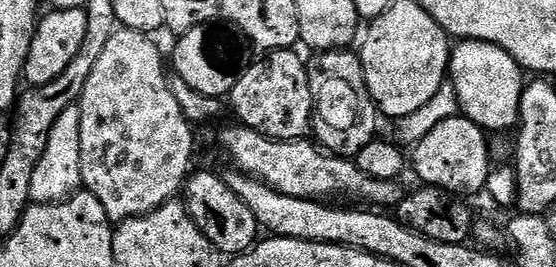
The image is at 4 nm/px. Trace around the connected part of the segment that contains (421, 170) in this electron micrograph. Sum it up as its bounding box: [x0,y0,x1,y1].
[409,116,493,196]

